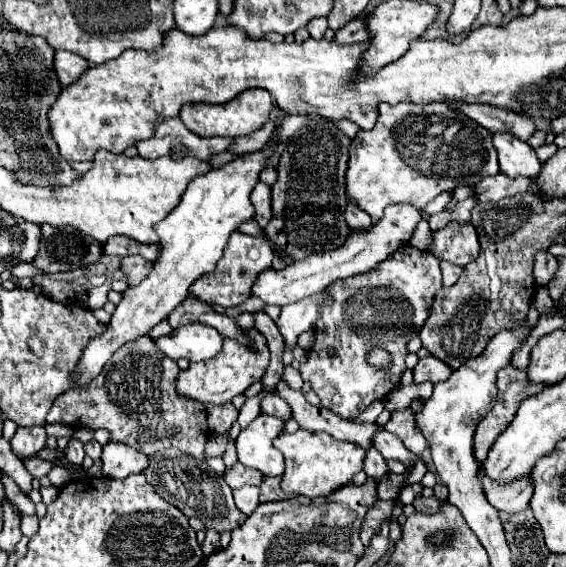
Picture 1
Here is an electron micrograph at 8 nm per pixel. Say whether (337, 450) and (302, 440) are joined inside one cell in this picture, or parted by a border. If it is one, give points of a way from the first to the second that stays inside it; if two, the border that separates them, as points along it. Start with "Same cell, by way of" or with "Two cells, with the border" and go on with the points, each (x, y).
Same cell, by way of (320, 449)

